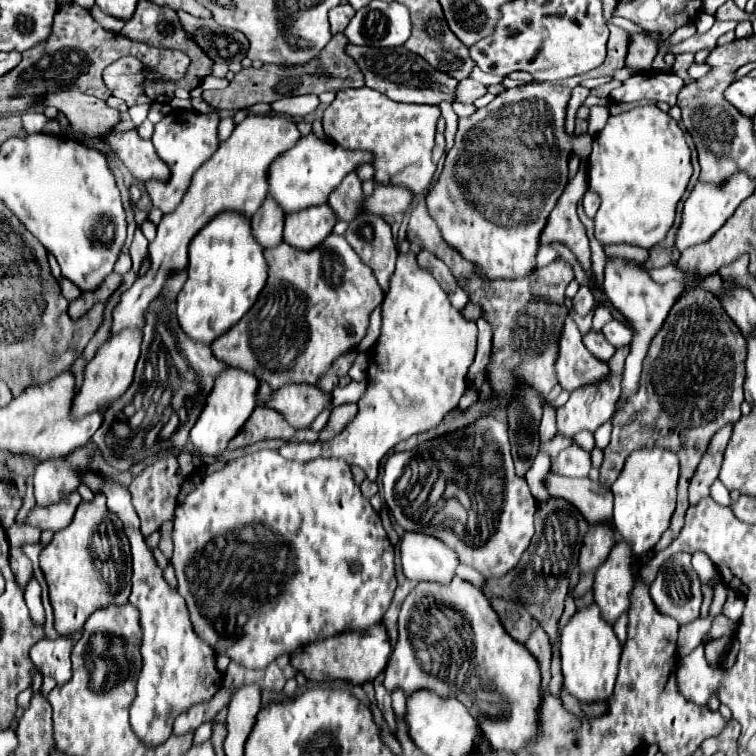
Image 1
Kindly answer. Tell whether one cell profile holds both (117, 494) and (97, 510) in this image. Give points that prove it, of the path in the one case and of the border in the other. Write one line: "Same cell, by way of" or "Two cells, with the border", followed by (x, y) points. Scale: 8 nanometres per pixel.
Two cells, with the border (94, 494), (105, 494), (108, 508), (123, 522), (125, 533), (130, 541), (131, 555), (133, 556), (132, 582)

